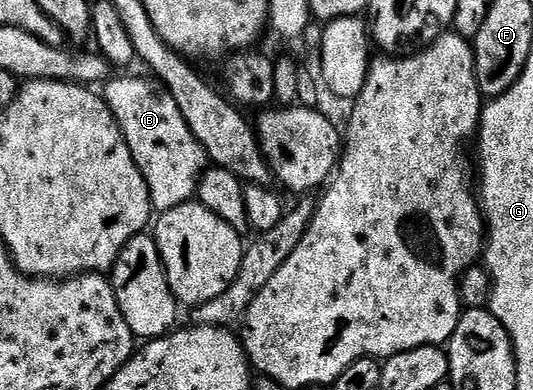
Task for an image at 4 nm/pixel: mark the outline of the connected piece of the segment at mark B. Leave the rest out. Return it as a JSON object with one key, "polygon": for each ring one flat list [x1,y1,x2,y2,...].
{"polygon":[[138,76,111,77,103,85,102,97,118,120,131,155,143,172,153,209,161,214,193,199,200,177,207,169,208,159,174,98,159,83,147,79]]}

